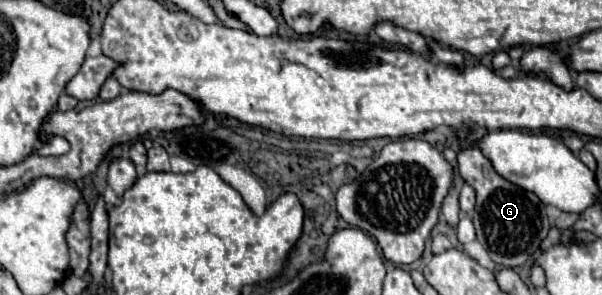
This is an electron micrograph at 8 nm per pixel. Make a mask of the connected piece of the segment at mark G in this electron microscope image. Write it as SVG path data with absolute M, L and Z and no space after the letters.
M466 145L458 151L458 169L462 179L476 191L476 209L472 213L472 221L478 241L488 251L490 259L502 267L518 267L528 263L550 229L546 207L542 227L542 201L534 193L528 193L500 177L494 171L492 161L476 145Z

